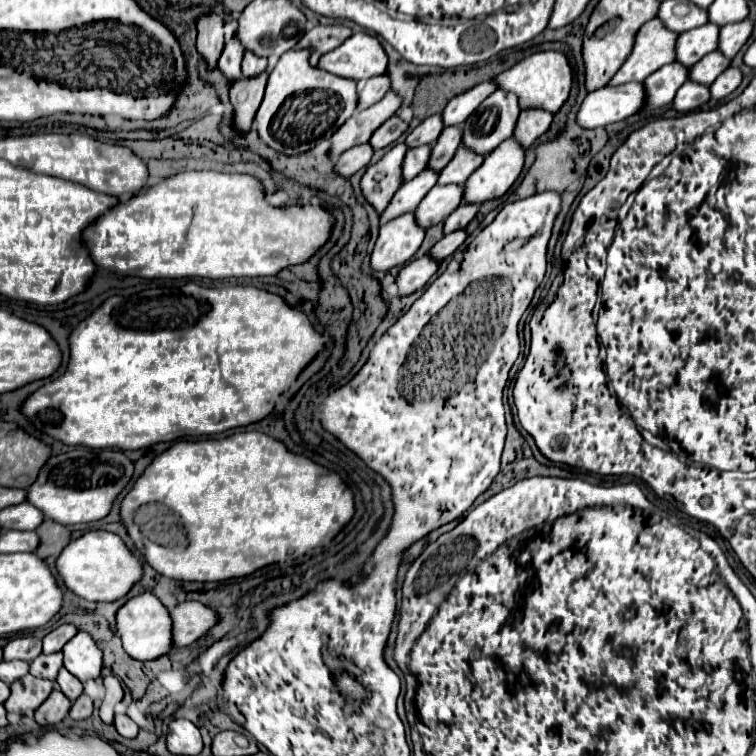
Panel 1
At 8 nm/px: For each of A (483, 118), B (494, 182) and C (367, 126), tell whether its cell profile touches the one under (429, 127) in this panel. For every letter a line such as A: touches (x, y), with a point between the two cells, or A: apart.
A: apart
B: apart
C: apart

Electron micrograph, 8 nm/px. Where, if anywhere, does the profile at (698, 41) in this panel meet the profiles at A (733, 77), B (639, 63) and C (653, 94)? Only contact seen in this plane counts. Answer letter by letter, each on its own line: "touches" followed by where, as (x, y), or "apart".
A: apart
B: touches (674, 48)
C: touches (681, 64)

